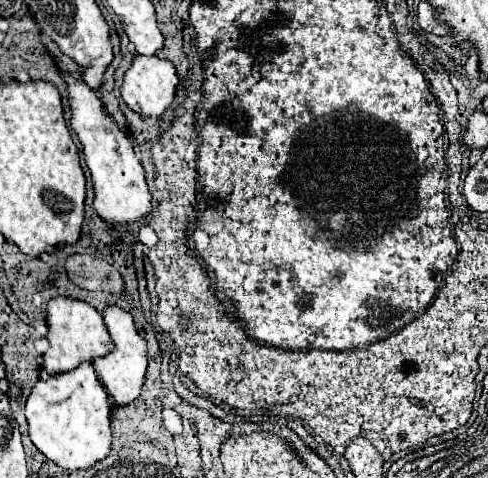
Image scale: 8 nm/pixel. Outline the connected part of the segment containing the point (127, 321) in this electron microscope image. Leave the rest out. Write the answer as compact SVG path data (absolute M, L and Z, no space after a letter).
M106 305L102 311L102 317L106 321L108 333L114 341L114 351L110 351L104 357L96 357L92 361L96 375L100 379L100 383L106 387L106 391L114 397L116 405L126 405L130 401L134 401L140 395L140 387L144 383L144 373L146 373L146 341L138 335L132 315L128 311L124 311L118 305Z

